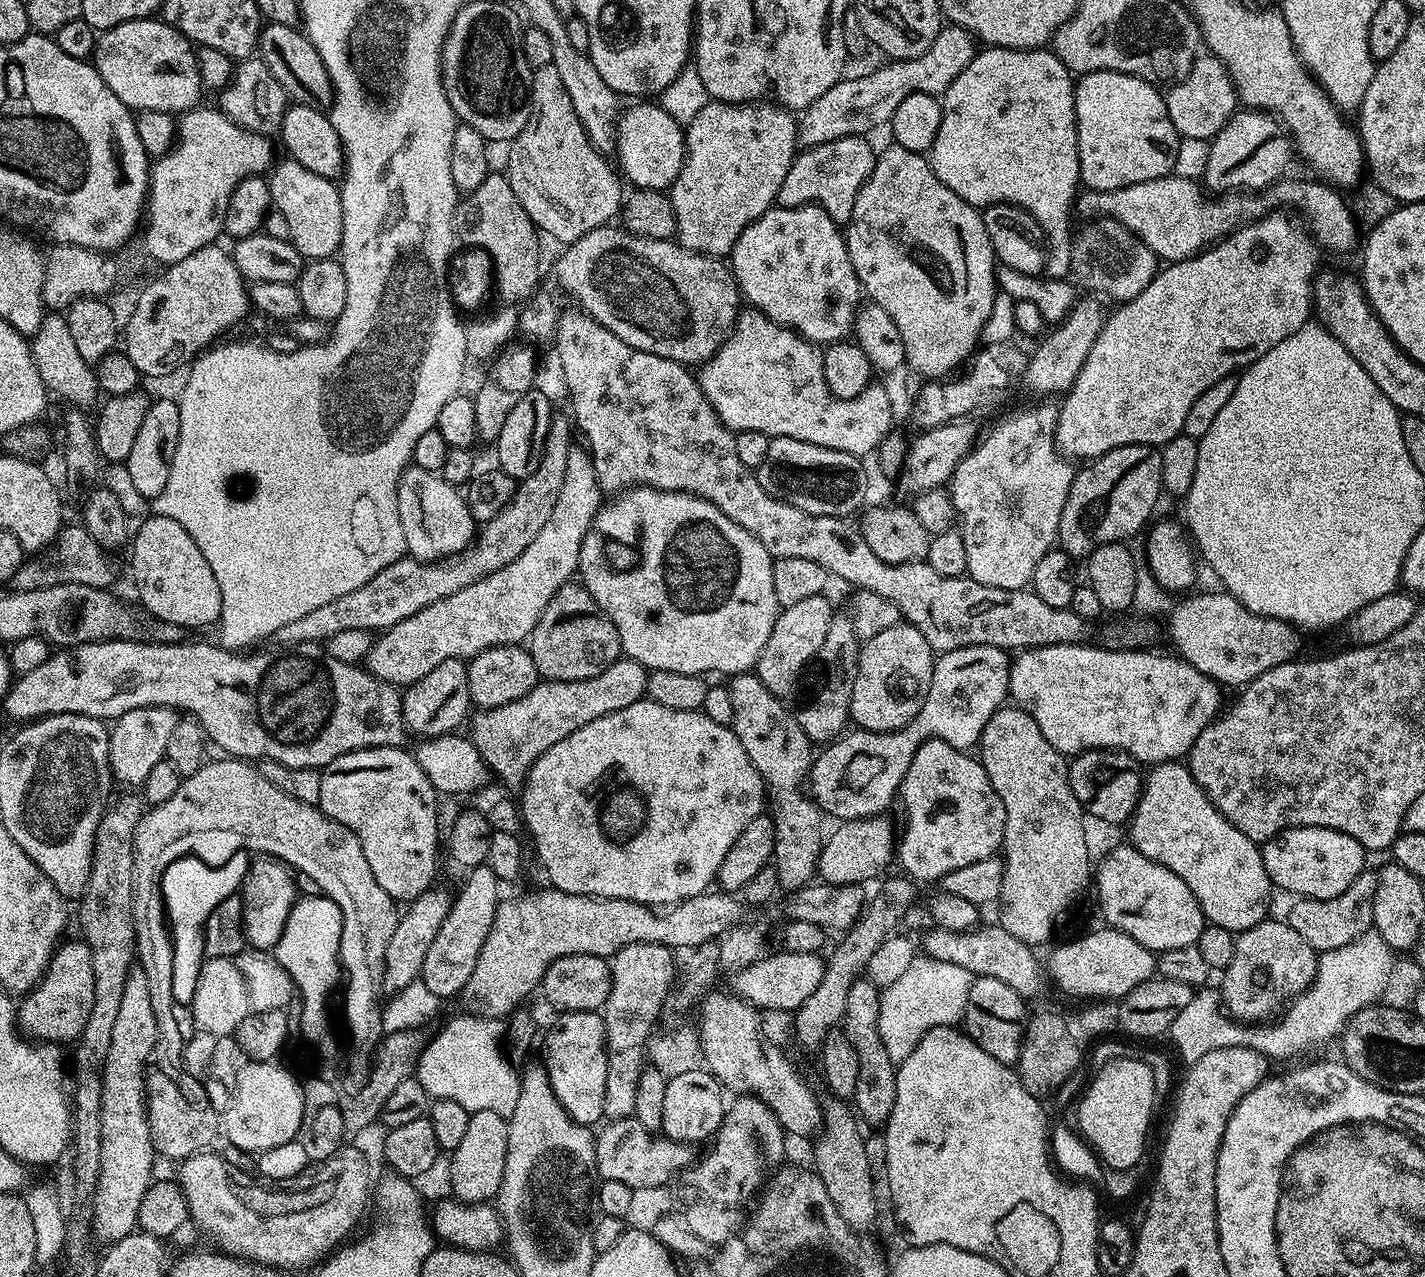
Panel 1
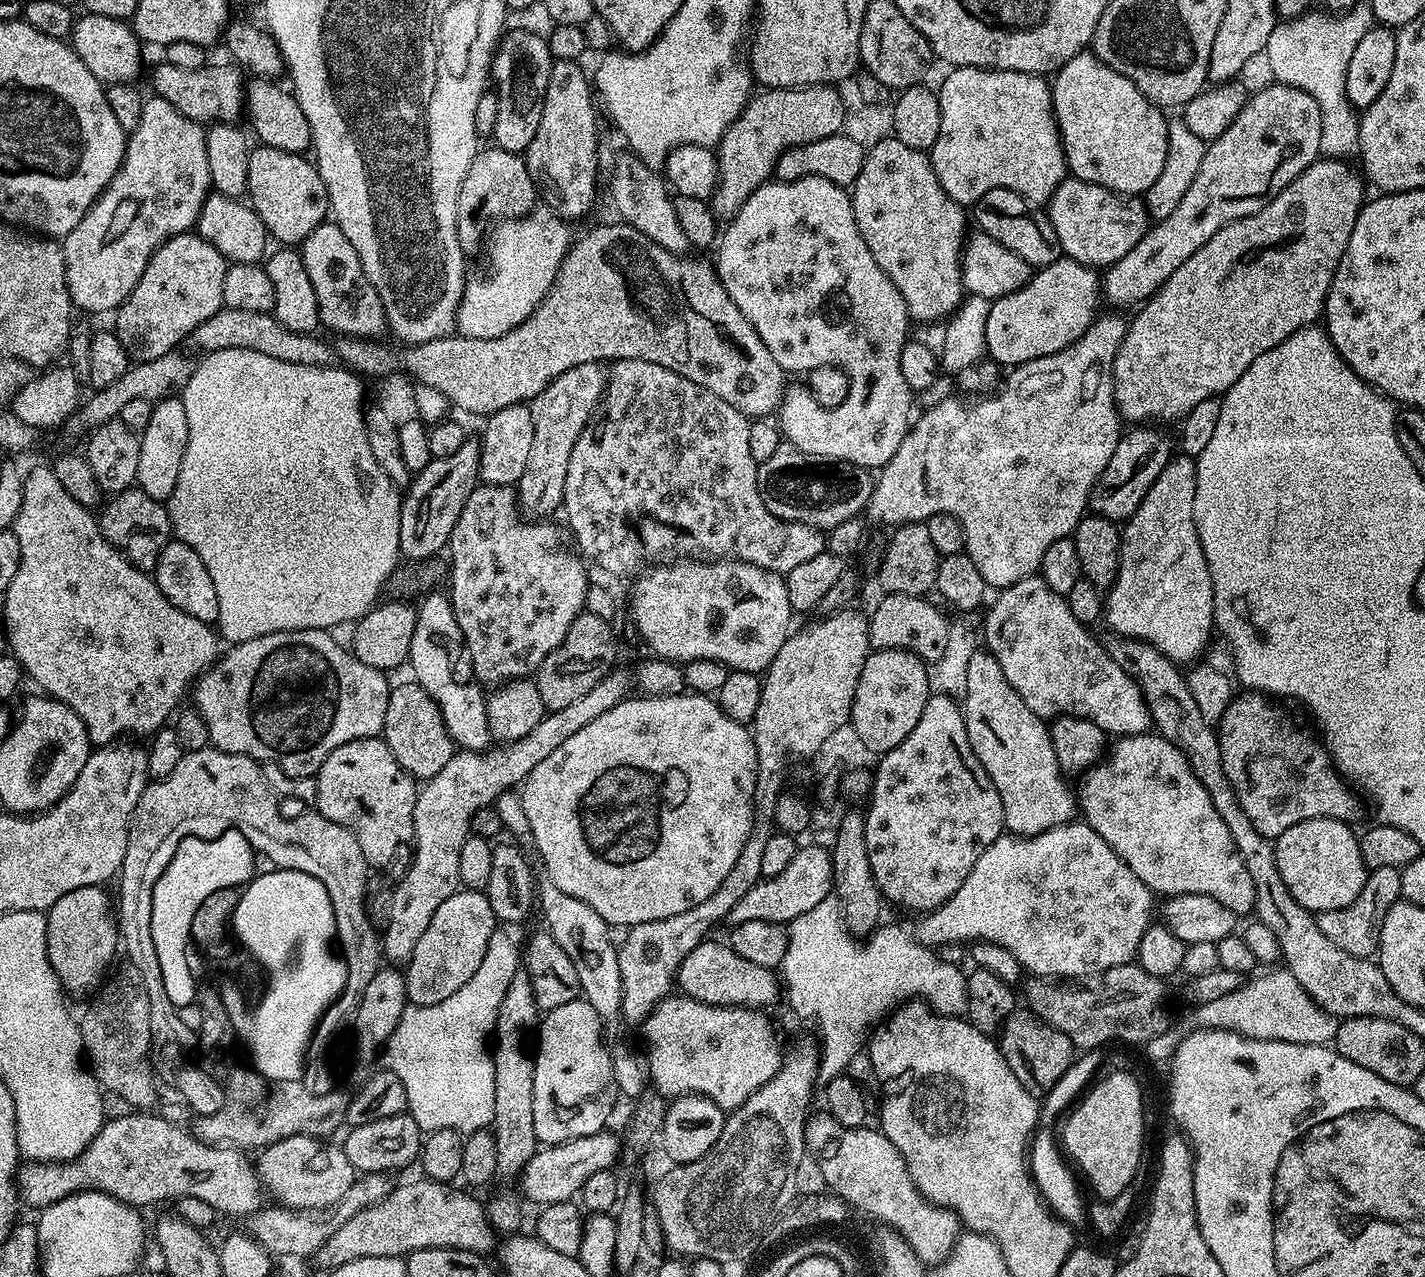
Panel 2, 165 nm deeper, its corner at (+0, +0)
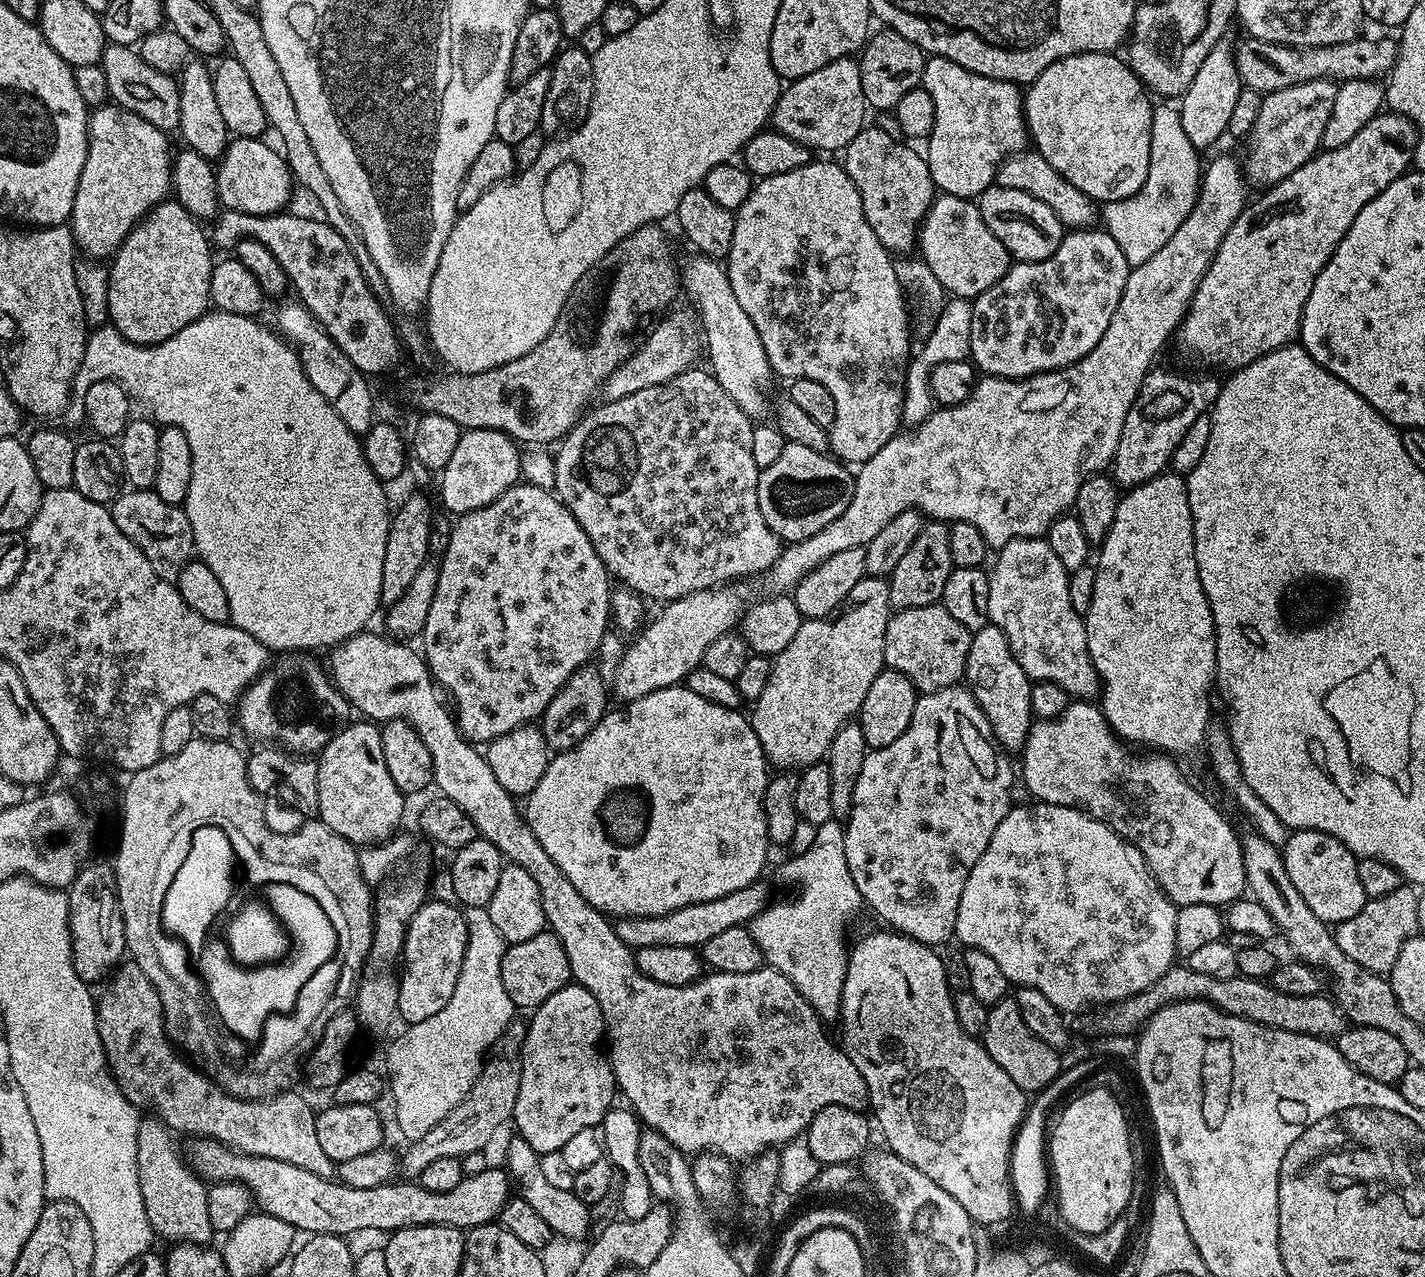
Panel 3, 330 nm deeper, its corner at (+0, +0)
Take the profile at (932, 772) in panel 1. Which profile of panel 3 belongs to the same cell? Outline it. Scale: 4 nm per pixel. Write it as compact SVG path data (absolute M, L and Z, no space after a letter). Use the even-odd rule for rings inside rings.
M957 686L954 688L943 688L937 692L926 692L917 695L916 705L914 706L914 718L910 718L910 726L906 726L906 730L901 736L890 742L890 746L882 746L881 748L873 748L866 754L866 758L862 762L862 770L858 774L858 783L854 786L854 798L850 806L850 814L844 824L844 841L846 842L846 866L850 866L850 874L854 878L854 883L858 886L858 894L861 901L865 905L868 904L885 920L887 927L893 932L900 932L903 936L914 938L923 944L931 944L933 946L941 946L949 939L953 939L956 930L956 919L958 918L958 901L962 899L962 890L966 886L966 878L970 878L970 870L974 870L974 862L978 862L978 858L982 858L982 850L986 850L986 846L990 846L990 838L994 838L994 830L998 830L998 822L1002 822L1002 818L1006 818L1006 814L1014 807L1014 800L1012 800L1012 768L1014 772L1014 764L1008 761L1009 753L1001 750L993 735L990 722L986 718L986 714L982 714L982 710L978 706L978 702L972 697L972 693L968 691L967 687Z

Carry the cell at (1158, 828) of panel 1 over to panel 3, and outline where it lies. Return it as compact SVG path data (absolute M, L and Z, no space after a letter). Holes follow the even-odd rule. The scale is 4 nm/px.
M1076 698L1064 707L1062 714L1058 714L1050 720L1036 720L1032 725L1032 729L1028 731L1028 737L1019 756L1020 764L1018 760L1018 768L1019 771L1020 768L1024 771L1024 784L1028 787L1029 794L1032 795L1029 797L1035 798L1041 804L1076 808L1079 812L1085 812L1086 815L1092 816L1095 820L1101 820L1103 824L1108 824L1123 840L1130 841L1142 854L1142 858L1148 864L1149 870L1152 871L1154 878L1160 883L1160 889L1171 898L1173 904L1177 906L1182 904L1227 906L1232 901L1239 900L1245 895L1244 863L1242 862L1242 850L1240 849L1238 832L1235 832L1228 825L1227 818L1184 777L1183 770L1176 765L1179 763L1173 757L1155 750L1133 750L1117 736L1116 731L1106 722L1104 712L1095 703Z

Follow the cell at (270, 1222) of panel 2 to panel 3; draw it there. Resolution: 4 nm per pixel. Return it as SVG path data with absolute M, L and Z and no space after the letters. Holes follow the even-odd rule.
M513 1018L502 1030L499 1038L492 1043L490 1055L480 1065L480 1073L470 1086L466 1098L438 1122L438 1126L430 1126L422 1138L411 1141L407 1145L404 1156L399 1157L398 1168L401 1173L405 1172L405 1177L418 1178L430 1162L435 1162L437 1158L454 1158L460 1160L466 1154L484 1152L487 1144L496 1136L496 1131L512 1120L514 1102L518 1102L518 1086L522 1082L522 1066L520 1065L520 1047L526 1038L527 1023L520 1018Z

